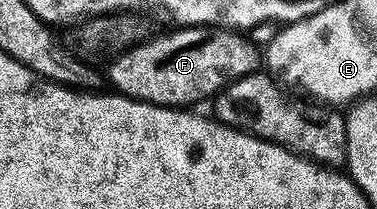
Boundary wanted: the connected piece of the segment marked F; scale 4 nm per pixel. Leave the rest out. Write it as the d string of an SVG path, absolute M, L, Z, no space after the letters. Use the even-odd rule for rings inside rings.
M188 25L186 27L172 28L172 33L163 33L160 37L148 36L146 39L134 44L129 49L122 50L110 58L111 66L105 71L105 77L111 80L110 88L116 93L121 93L125 97L132 97L134 101L144 101L150 105L166 105L168 107L195 107L198 101L214 98L215 94L220 92L224 87L236 81L238 77L246 77L249 73L254 73L260 68L261 53L250 36L234 29L221 29L218 27L208 27L206 25Z

